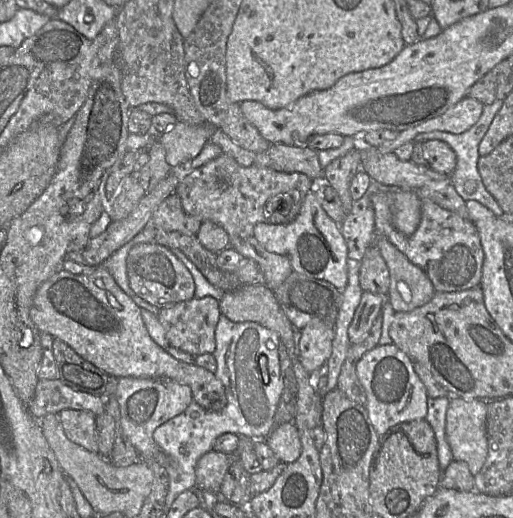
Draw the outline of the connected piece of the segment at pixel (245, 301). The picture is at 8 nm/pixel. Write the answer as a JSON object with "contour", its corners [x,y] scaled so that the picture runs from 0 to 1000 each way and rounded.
{"contour":[[[493,548],[493,550],[470,550],[466,556],[439,564],[435,575],[427,579],[427,591],[431,606],[439,608],[444,616],[454,622],[499,622],[526,637],[536,639],[542,647],[546,656],[556,664],[558,676],[569,695],[573,705],[573,697],[583,695],[583,658],[579,660],[579,670],[575,670],[575,654],[573,654],[573,631],[567,625],[561,612],[550,600],[534,564],[517,548]]]}

